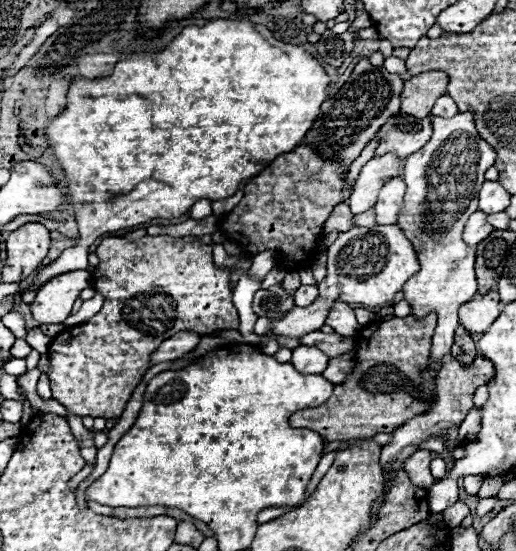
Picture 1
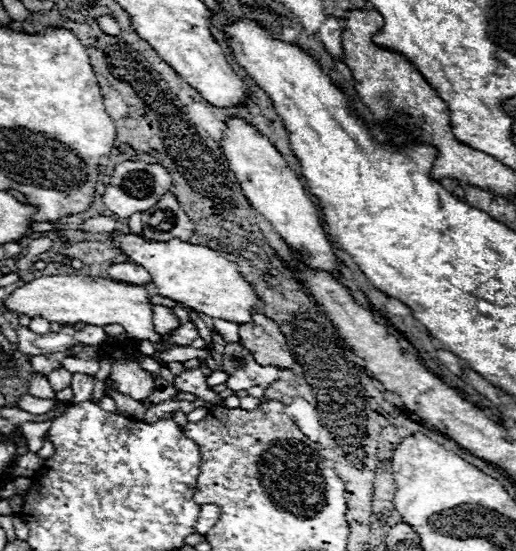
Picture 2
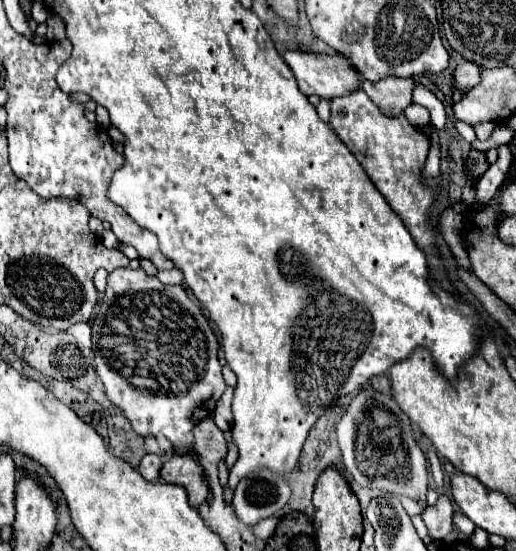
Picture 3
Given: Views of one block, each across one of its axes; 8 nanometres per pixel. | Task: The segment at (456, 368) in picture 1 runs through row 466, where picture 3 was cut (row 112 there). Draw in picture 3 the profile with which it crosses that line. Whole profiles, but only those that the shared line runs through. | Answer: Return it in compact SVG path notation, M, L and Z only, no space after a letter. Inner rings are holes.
M388 76L378 82L364 80L362 90L370 96L370 100L382 110L382 114L402 114L408 104L412 104L412 78L396 78Z

